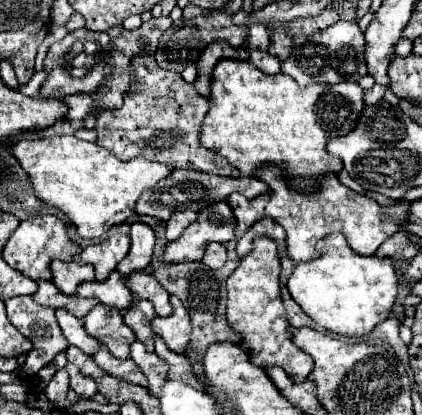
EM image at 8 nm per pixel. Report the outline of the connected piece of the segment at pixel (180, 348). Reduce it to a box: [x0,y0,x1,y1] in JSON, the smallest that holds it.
[152,297,192,353]

